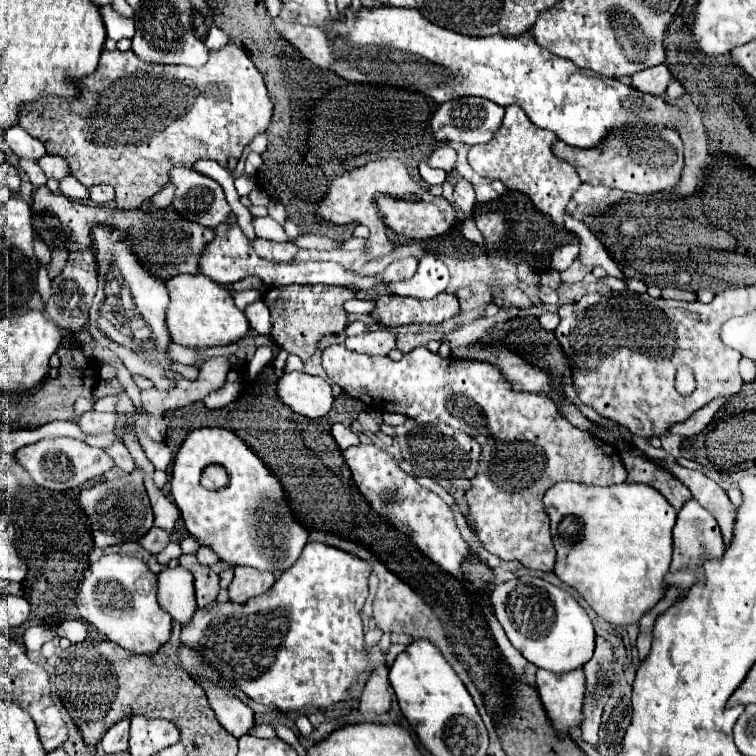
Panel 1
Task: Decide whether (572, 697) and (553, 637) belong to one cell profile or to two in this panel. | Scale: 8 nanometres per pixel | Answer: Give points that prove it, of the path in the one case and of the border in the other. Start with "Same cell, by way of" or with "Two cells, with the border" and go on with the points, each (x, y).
Two cells, with the border (538, 669), (550, 671), (552, 674), (564, 675), (569, 674), (571, 671), (574, 671), (575, 669), (582, 668)

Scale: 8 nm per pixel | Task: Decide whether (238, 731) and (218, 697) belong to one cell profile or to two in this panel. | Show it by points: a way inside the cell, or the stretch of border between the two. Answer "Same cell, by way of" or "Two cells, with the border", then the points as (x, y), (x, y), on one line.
Same cell, by way of (225, 714)

